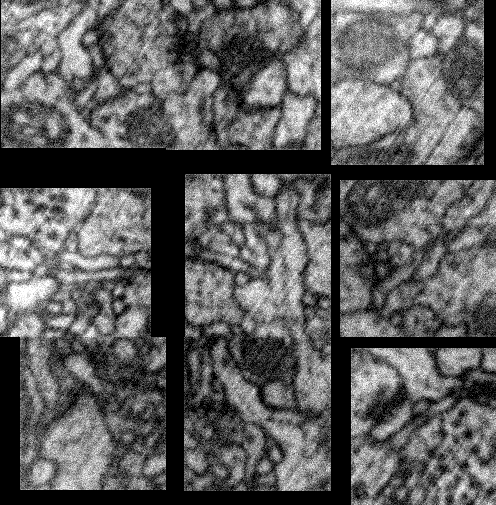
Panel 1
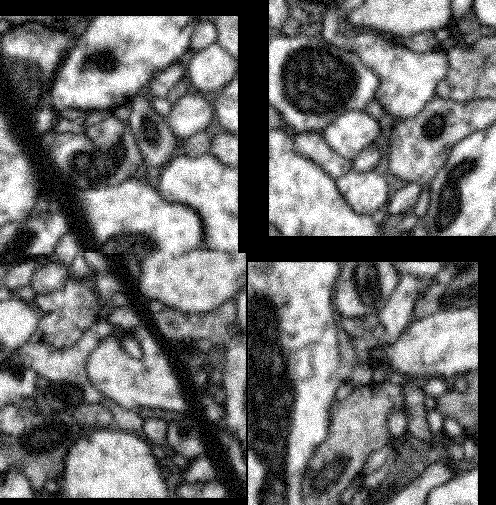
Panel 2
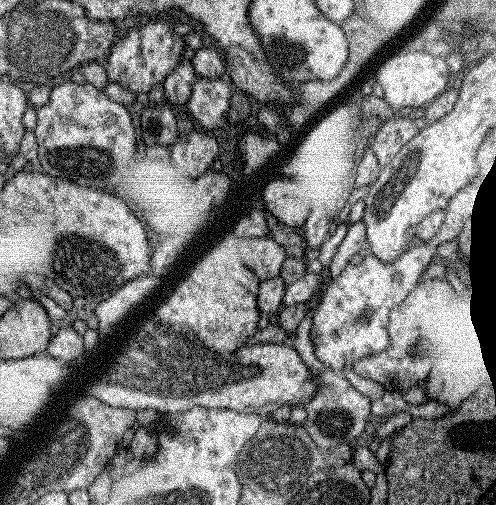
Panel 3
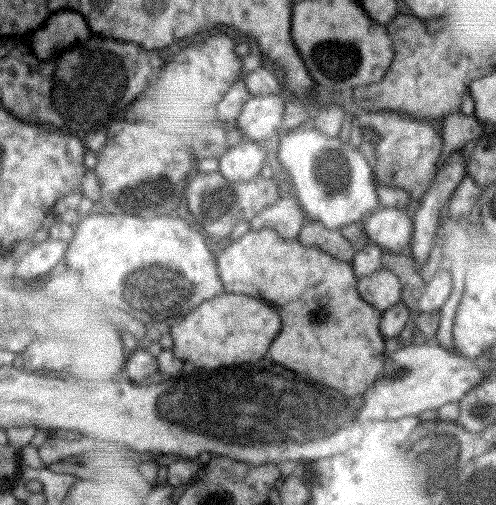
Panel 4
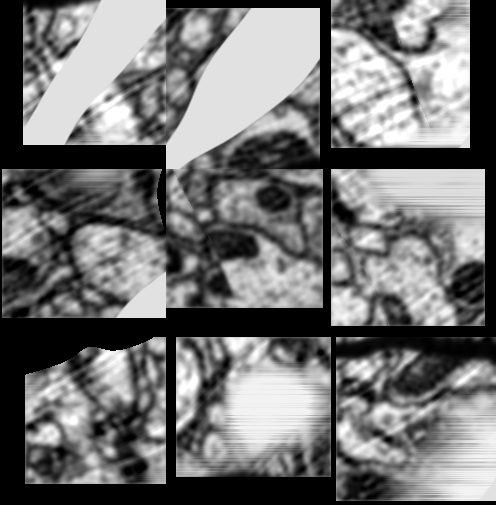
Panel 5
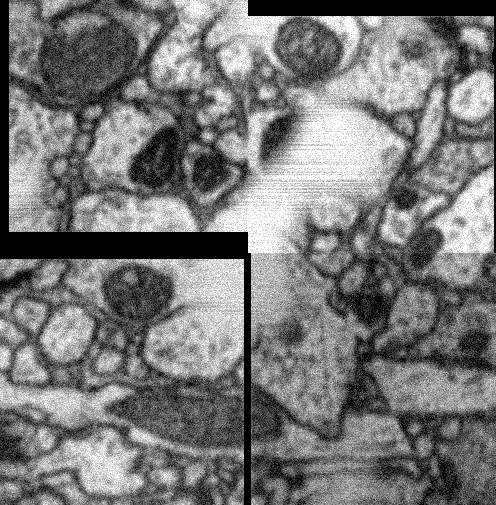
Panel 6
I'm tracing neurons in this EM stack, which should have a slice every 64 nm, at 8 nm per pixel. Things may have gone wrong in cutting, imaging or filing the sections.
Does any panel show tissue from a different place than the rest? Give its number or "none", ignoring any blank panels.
1

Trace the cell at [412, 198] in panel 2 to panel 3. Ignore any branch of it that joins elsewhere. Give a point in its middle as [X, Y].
[270, 296]

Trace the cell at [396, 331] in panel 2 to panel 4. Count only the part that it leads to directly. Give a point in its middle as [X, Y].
[489, 311]

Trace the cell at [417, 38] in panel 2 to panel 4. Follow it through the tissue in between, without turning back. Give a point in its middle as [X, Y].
[458, 129]

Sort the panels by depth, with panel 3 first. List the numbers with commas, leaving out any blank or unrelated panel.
3, 4, 6, 5, 2

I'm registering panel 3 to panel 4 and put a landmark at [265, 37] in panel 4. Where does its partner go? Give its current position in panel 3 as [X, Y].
[218, 18]

